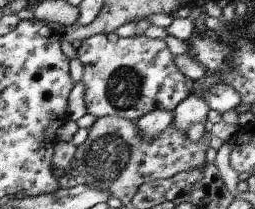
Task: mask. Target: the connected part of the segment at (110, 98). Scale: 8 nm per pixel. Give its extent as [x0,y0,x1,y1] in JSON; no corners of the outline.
[76,34,192,122]

